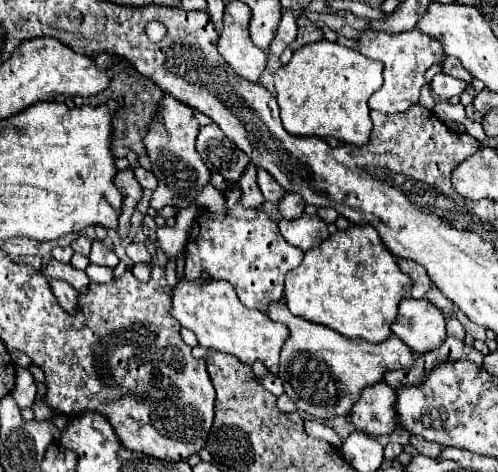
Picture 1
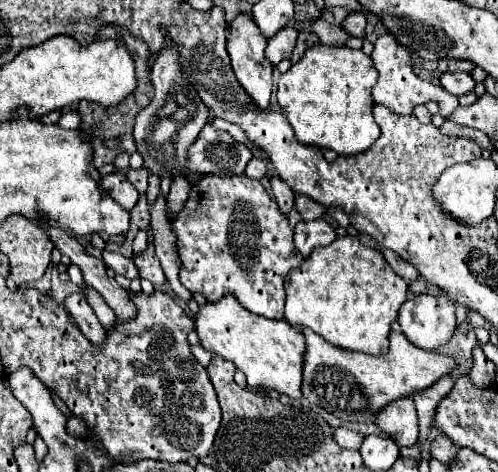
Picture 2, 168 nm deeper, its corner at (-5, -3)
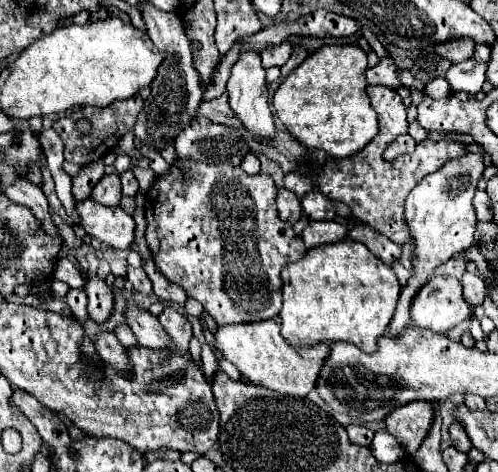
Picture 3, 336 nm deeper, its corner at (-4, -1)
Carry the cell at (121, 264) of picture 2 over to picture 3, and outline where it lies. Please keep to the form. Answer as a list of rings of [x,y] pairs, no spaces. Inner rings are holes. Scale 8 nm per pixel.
[[[128,267],[128,273],[126,273],[126,279],[132,283],[132,287],[144,295],[150,295],[152,293],[152,281],[148,279],[148,275],[144,273],[142,267],[138,269],[132,269]]]

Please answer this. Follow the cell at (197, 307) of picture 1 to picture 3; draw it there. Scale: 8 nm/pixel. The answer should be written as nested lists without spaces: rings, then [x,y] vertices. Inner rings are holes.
[[[280,317],[250,325],[218,327],[216,345],[222,351],[224,359],[234,363],[250,383],[292,397],[306,397],[316,387],[320,369],[330,351],[328,343],[316,345],[312,349],[290,349],[290,345],[286,345],[286,341],[282,341],[280,337]]]

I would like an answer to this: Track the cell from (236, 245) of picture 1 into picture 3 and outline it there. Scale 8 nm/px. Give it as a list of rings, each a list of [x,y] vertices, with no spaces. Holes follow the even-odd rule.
[[[176,159],[174,165],[170,167],[170,173],[164,173],[164,175],[156,175],[152,187],[144,193],[146,201],[144,201],[144,211],[146,211],[146,221],[148,221],[148,227],[146,227],[146,243],[148,243],[148,249],[152,253],[152,259],[154,263],[158,265],[160,273],[168,279],[168,281],[174,281],[178,283],[188,297],[200,301],[204,305],[204,309],[208,311],[208,315],[216,321],[216,325],[234,325],[234,323],[250,323],[250,321],[266,321],[266,319],[272,319],[280,313],[280,305],[282,305],[282,279],[280,279],[280,271],[288,265],[288,263],[294,263],[298,261],[300,257],[304,257],[306,253],[306,247],[302,243],[302,239],[294,233],[292,225],[282,221],[278,217],[278,211],[276,211],[276,193],[278,193],[278,187],[274,185],[272,177],[266,175],[266,173],[258,173],[258,175],[248,175],[244,173],[240,167],[234,167],[234,165],[208,165],[208,163],[200,163],[200,161],[192,161],[192,159]]]

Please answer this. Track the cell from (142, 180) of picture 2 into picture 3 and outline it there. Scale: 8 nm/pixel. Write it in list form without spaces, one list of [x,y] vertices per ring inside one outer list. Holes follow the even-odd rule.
[[[128,169],[126,173],[122,173],[122,175],[120,175],[120,181],[122,181],[122,195],[134,197],[136,191],[138,191],[138,181],[136,181],[132,169]]]

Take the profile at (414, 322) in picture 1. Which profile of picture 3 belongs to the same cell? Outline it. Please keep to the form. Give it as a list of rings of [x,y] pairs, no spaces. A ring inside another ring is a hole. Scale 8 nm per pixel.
[[[432,275],[414,297],[410,309],[412,325],[446,333],[454,325],[472,317],[472,307],[462,295],[462,283],[450,275]]]

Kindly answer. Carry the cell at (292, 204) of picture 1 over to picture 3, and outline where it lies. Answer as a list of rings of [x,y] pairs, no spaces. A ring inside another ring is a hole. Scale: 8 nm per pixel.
[[[318,189],[304,195],[300,203],[304,207],[304,215],[310,221],[314,221],[314,219],[334,219],[334,215],[336,215],[334,201],[328,199],[326,195],[322,195]]]

